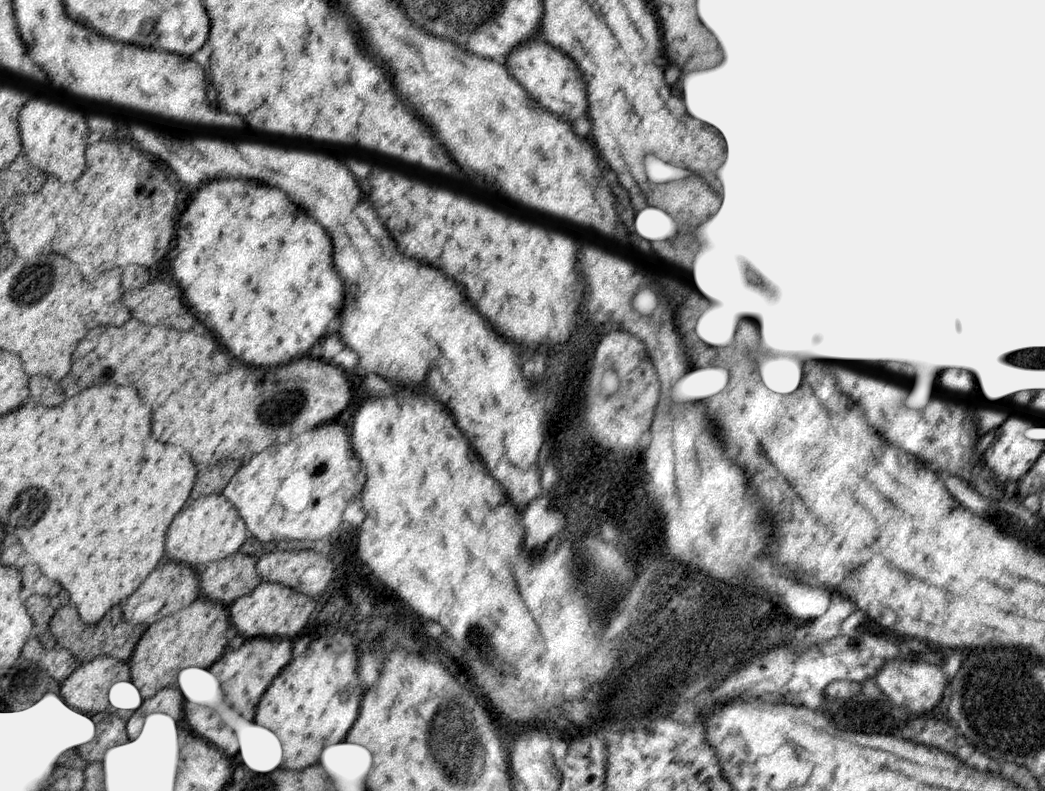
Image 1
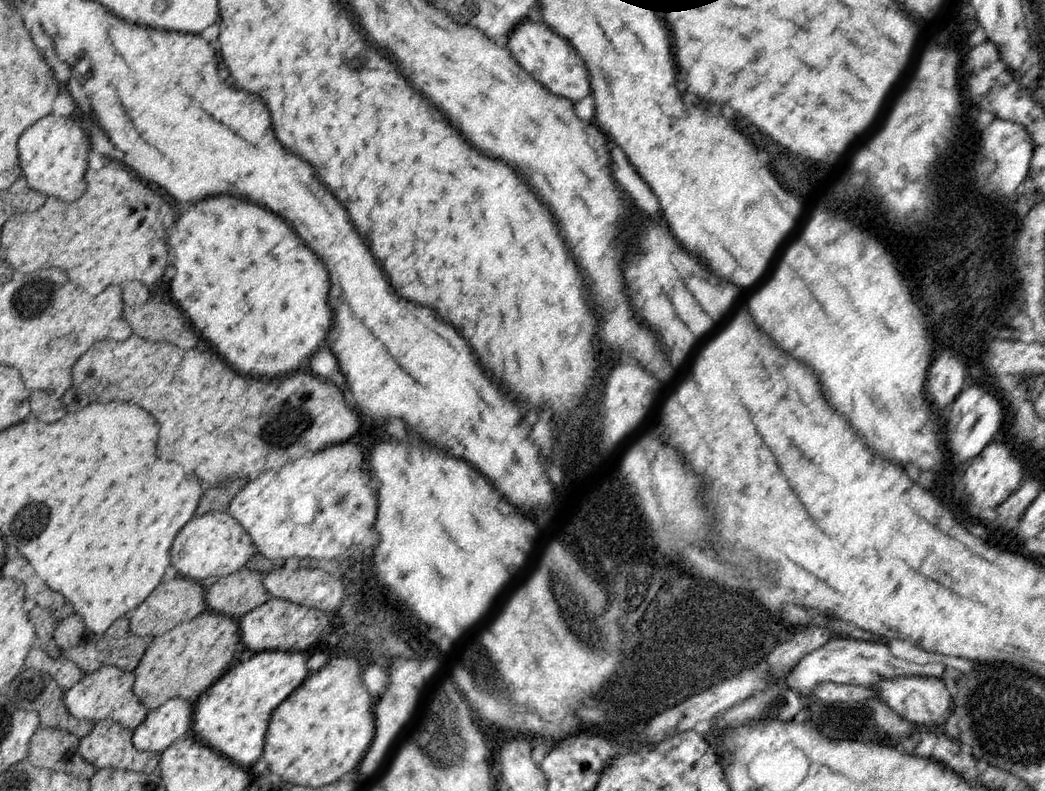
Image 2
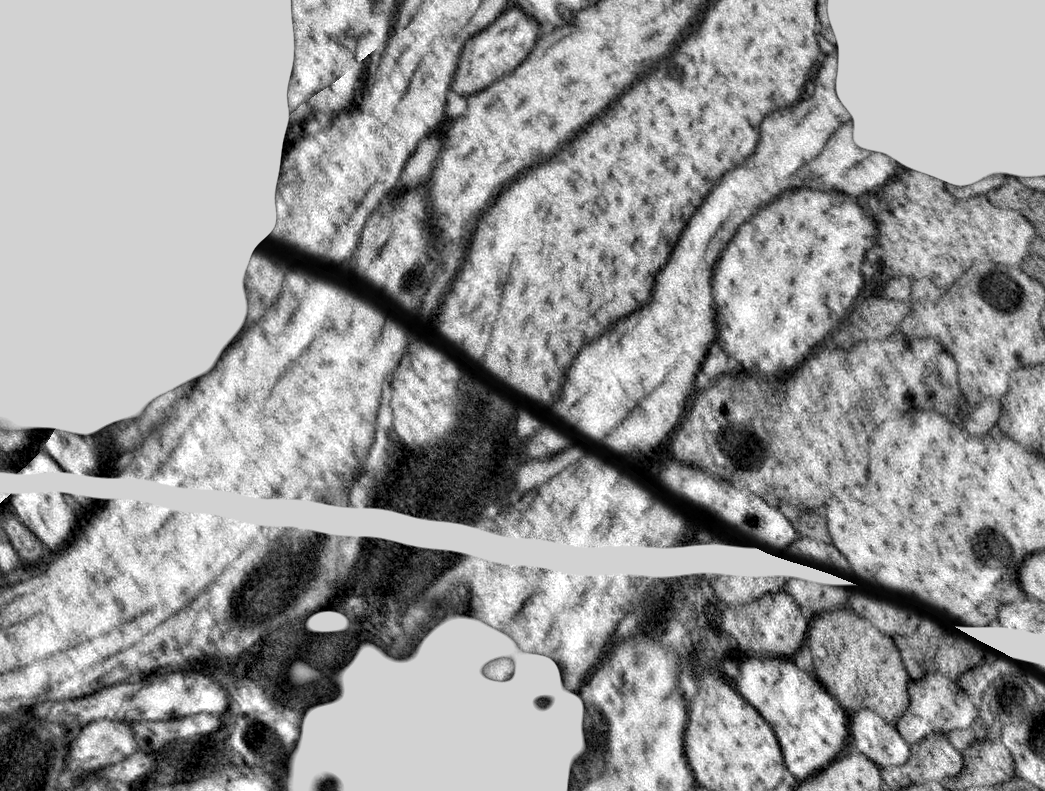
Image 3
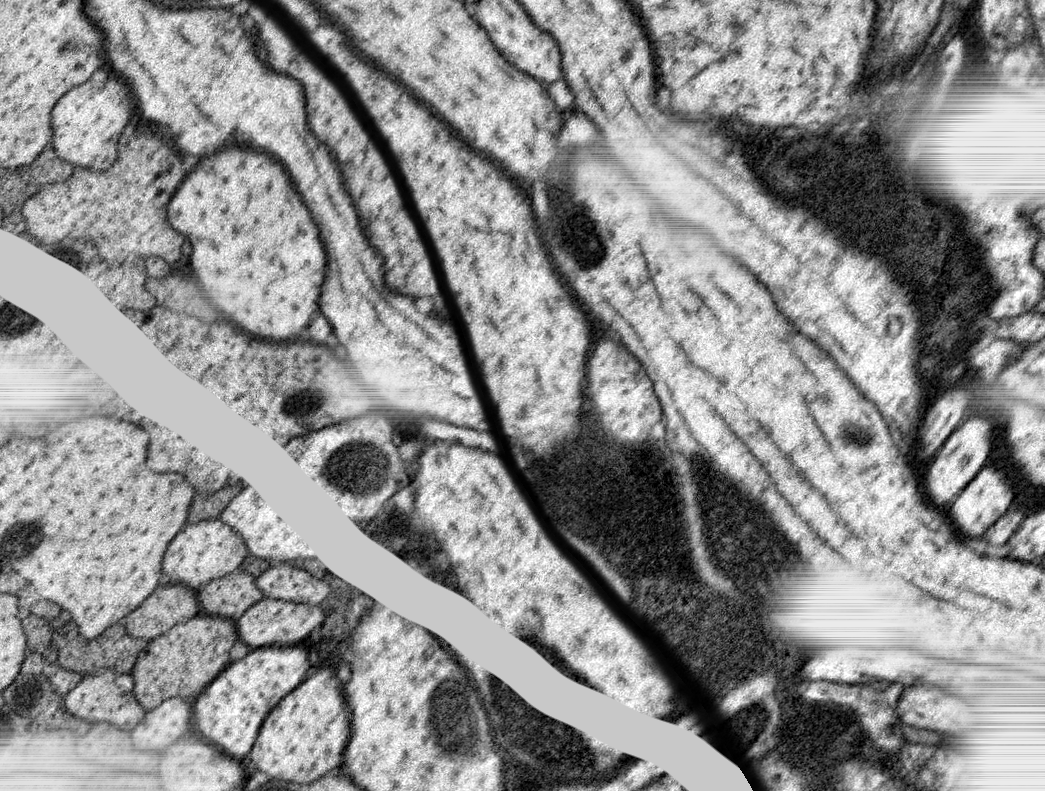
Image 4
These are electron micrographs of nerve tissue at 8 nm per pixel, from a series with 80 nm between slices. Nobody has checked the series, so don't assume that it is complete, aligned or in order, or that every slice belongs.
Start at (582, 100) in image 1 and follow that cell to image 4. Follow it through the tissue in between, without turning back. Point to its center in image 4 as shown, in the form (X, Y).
(513, 31)

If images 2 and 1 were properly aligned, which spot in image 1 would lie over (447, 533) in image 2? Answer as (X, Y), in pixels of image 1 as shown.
(433, 509)

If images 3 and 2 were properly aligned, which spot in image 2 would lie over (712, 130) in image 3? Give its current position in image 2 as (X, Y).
(321, 121)

